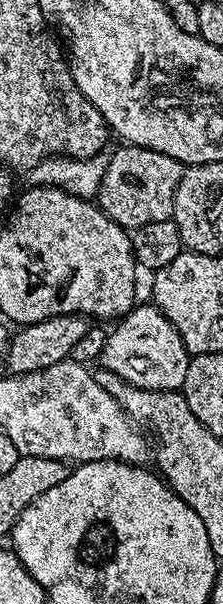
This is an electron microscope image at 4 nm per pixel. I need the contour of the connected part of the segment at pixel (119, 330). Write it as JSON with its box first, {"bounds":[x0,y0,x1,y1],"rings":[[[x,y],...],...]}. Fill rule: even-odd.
{"bounds":[103,304,191,391],"rings":[[[156,304],[134,305],[130,314],[108,335],[103,355],[104,367],[116,372],[135,388],[180,391],[187,380],[191,355],[175,324]]]}

